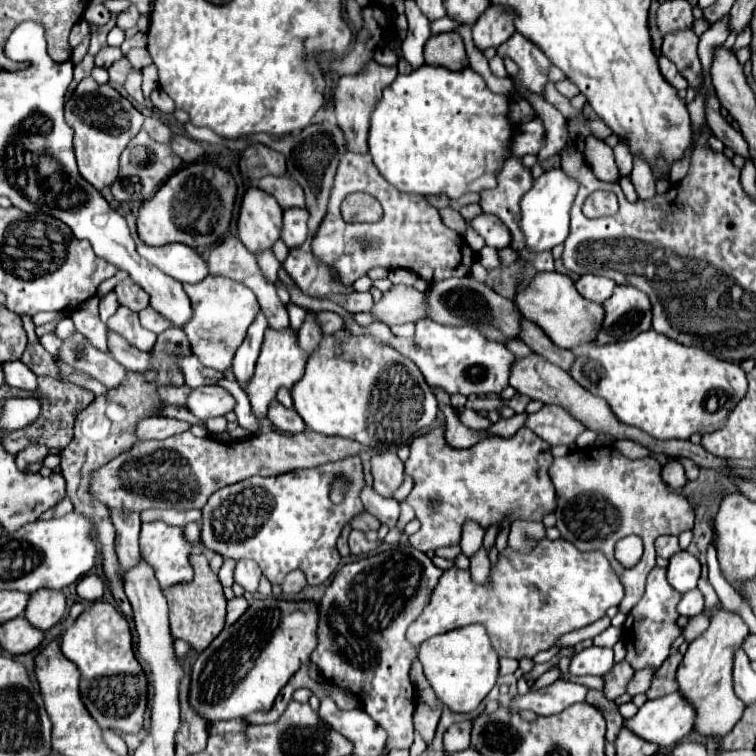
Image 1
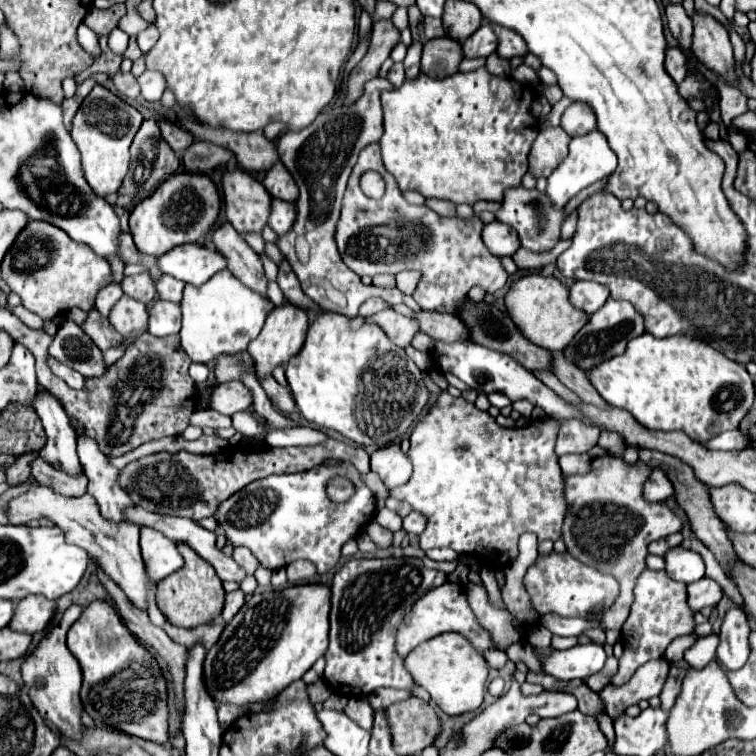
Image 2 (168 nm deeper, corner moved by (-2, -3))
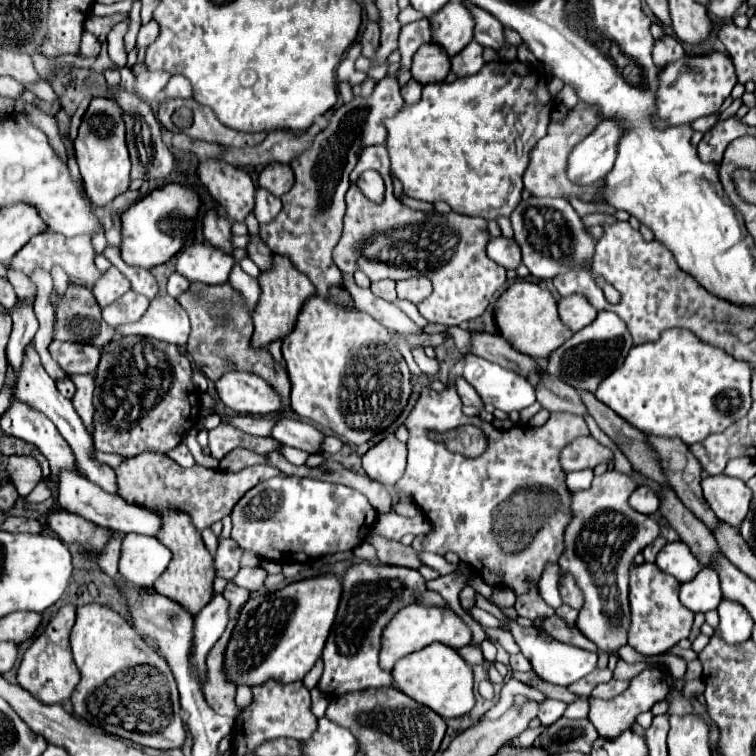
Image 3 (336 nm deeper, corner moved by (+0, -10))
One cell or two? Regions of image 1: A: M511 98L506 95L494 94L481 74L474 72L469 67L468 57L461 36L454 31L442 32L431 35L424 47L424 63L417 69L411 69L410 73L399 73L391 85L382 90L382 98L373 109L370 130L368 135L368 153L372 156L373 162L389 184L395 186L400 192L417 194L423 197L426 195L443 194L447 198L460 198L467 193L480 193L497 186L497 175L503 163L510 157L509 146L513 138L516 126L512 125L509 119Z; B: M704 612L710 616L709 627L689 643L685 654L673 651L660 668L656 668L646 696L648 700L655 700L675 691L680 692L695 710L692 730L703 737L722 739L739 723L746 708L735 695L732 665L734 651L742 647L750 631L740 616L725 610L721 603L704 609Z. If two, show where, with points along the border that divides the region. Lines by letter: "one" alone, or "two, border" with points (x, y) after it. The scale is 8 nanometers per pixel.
A: two, border (424, 63), (439, 65), (452, 70), (468, 67)
B: two, border (684, 654), (675, 673), (678, 690)

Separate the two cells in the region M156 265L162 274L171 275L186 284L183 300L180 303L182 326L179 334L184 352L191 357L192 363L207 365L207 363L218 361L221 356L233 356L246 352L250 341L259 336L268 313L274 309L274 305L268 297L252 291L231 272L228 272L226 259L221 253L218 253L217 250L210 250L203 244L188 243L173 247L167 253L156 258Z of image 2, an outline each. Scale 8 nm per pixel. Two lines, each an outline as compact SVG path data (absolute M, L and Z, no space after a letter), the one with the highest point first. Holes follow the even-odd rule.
M188 243L157 257L156 265L162 274L199 287L215 273L226 269L227 262L217 250L210 250L203 244Z
M223 269L199 287L186 284L180 309L182 326L179 334L184 352L191 357L192 363L207 365L221 356L246 352L250 341L259 336L274 305L268 297L252 291L228 269Z

